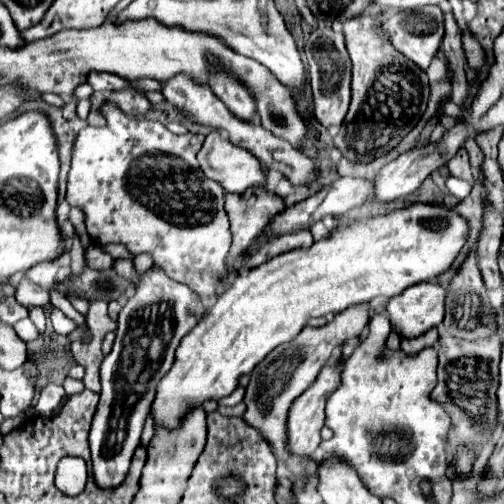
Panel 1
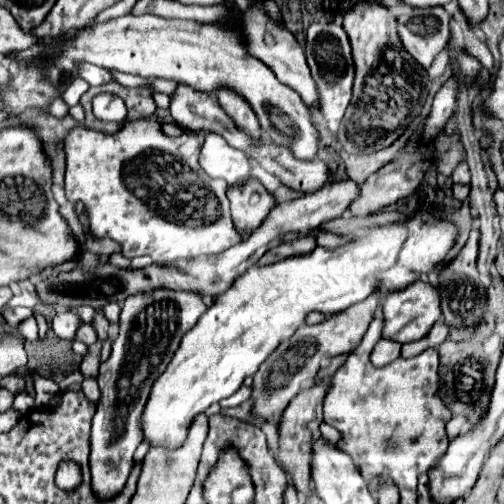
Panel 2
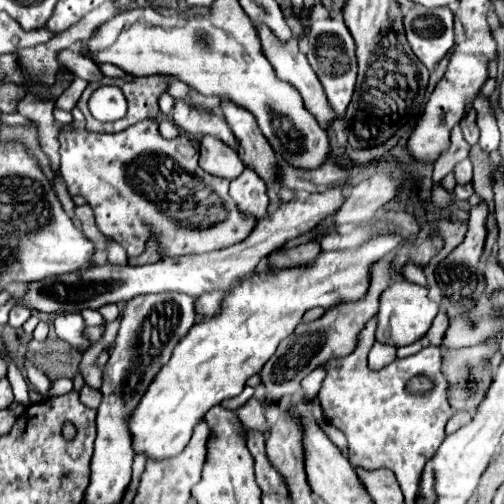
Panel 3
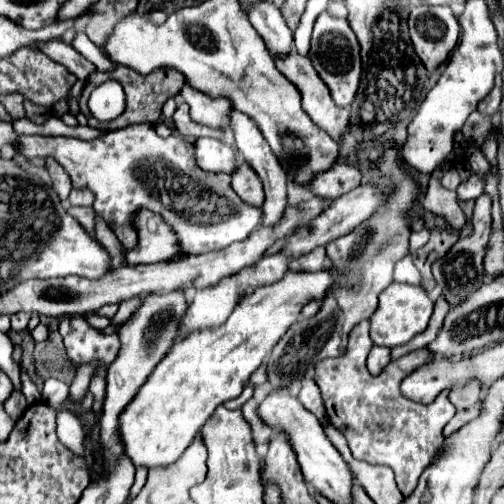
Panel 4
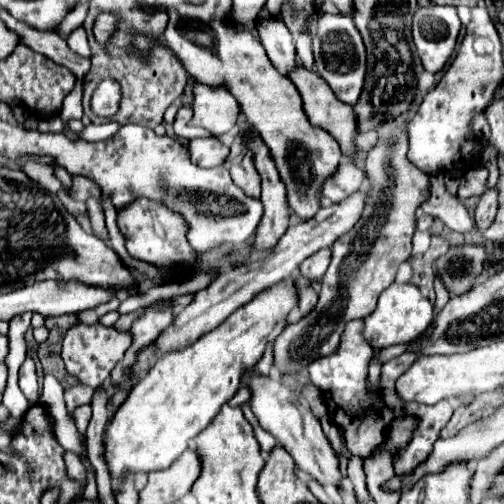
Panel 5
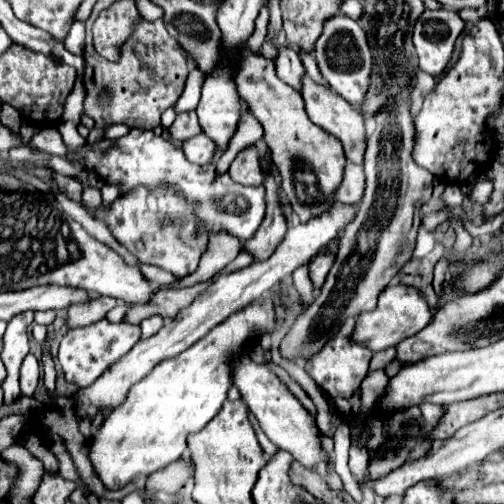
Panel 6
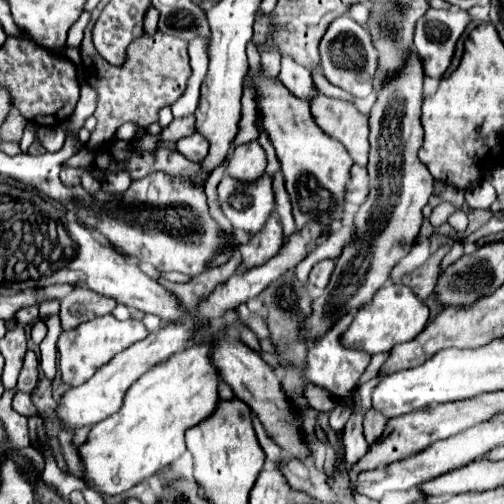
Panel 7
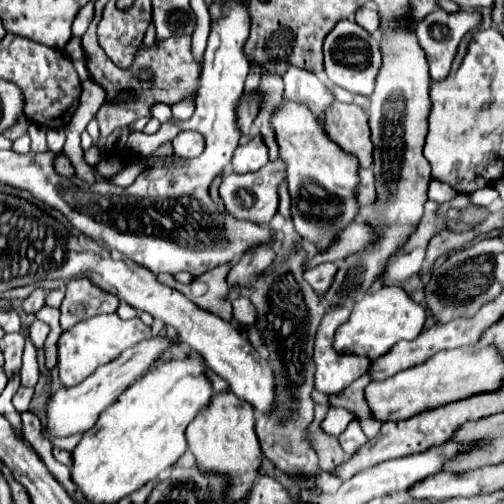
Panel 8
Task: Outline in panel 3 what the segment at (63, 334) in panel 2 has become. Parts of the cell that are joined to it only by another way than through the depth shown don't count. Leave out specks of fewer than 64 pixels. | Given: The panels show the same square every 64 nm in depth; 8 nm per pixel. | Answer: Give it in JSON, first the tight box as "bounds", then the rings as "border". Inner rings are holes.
{"bounds":[54,312,92,354],"border":[[[66,312],[66,314],[60,314],[56,316],[54,320],[54,328],[56,328],[56,334],[70,344],[72,350],[84,354],[90,346],[92,346],[92,340],[86,338],[86,324],[84,324],[84,318],[80,316],[80,312]]]}

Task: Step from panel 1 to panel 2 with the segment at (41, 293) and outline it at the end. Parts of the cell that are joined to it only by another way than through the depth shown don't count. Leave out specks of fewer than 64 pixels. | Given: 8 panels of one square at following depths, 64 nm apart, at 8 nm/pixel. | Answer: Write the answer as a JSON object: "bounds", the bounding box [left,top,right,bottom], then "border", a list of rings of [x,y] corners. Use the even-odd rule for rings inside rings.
{"bounds":[4,280,38,309],"border":[[[30,280],[20,281],[17,283],[14,282],[10,286],[13,286],[12,291],[14,291],[14,295],[4,308],[10,306],[24,306],[32,309],[38,304],[34,285]]]}

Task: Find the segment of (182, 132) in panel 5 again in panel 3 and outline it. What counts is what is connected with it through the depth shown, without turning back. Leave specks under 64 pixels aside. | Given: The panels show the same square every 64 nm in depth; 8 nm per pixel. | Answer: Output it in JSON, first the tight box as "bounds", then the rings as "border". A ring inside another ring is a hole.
{"bounds":[172,100,236,146],"border":[[[176,100],[172,118],[174,124],[192,138],[202,138],[206,134],[212,134],[216,138],[222,138],[230,146],[236,146],[236,138],[232,136],[232,130],[224,122],[222,114],[198,114],[192,108],[188,108],[184,100]]]}

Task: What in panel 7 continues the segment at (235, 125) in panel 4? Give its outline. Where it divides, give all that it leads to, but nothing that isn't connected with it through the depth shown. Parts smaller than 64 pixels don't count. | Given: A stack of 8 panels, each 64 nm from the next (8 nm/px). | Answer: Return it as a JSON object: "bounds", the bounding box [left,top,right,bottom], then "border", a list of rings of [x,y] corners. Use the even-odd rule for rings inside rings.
{"bounds":[238,218,282,272],"border":[[[270,218],[268,224],[256,232],[248,242],[244,242],[238,250],[242,254],[242,264],[238,266],[238,272],[248,272],[266,260],[274,258],[276,252],[282,246],[282,226]]]}

